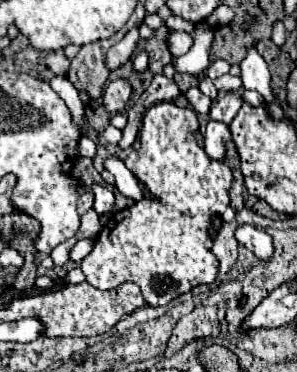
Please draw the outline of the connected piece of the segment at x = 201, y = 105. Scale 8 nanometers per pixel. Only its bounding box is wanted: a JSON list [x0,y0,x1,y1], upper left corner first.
[185,87,211,115]

